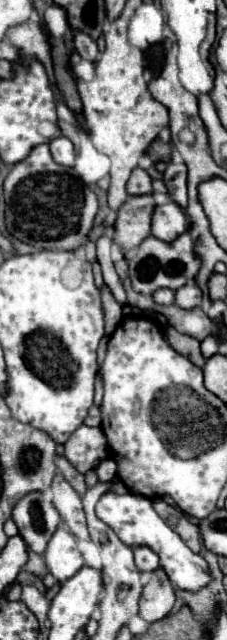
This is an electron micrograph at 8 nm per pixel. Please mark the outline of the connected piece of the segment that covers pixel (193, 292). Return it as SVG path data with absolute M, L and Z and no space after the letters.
M190 281L188 285L176 291L176 305L180 305L182 309L194 309L200 307L200 303L202 303L202 291L196 285L196 281Z

